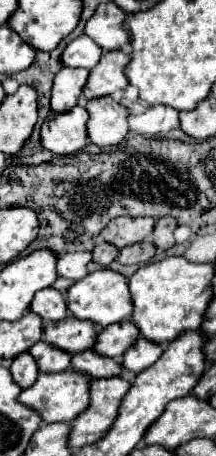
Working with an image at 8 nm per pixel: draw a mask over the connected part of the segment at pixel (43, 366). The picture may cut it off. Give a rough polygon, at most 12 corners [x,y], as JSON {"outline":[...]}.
{"outline":[[37,342],[29,354],[41,372],[63,372],[71,354]]}

